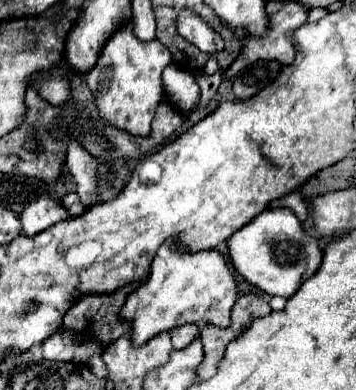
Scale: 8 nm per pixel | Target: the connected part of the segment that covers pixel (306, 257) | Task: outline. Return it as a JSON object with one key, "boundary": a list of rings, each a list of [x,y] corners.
{"boundary":[[[289,208],[263,210],[251,224],[245,224],[229,238],[229,256],[235,270],[269,296],[291,298],[303,280],[313,276],[321,266],[319,242],[309,236],[299,218]]]}

